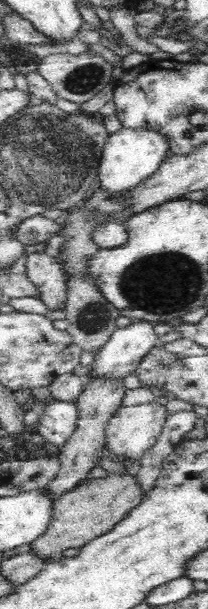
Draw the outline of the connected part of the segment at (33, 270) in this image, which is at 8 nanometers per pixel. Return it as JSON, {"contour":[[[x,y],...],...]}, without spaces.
{"contour":[[[33,253],[28,255],[27,275],[29,281],[35,285],[36,297],[41,299],[50,311],[63,311],[67,303],[67,284],[62,269],[53,257],[46,253]]]}

